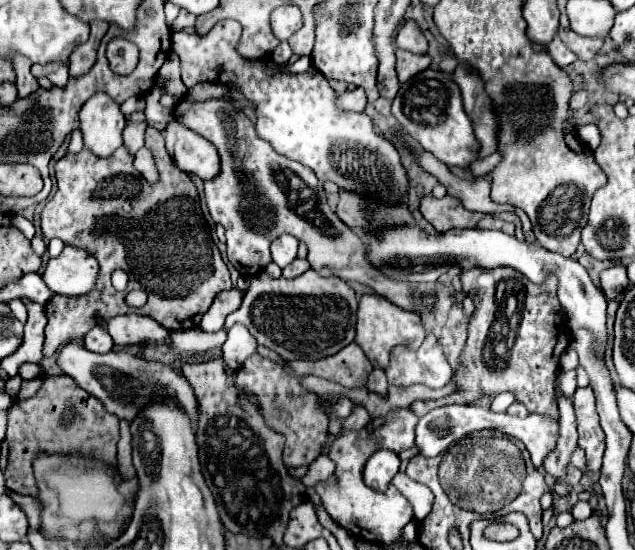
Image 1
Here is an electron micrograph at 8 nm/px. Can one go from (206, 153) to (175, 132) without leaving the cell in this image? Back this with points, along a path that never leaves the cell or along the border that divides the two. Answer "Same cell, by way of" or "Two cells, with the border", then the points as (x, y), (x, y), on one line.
Same cell, by way of (191, 140)

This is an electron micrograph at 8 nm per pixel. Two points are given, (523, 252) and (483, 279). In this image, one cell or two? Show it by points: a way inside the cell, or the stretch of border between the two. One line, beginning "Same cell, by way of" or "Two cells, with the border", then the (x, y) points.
Two cells, with the border (462, 270), (471, 270), (472, 268), (493, 270), (494, 268), (508, 267), (516, 269), (522, 276), (531, 281)

